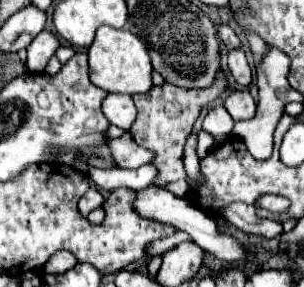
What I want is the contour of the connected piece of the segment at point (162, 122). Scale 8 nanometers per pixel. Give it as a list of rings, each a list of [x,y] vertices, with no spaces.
[[[217,70],[217,78],[213,86],[205,90],[181,90],[181,86],[161,84],[161,86],[153,86],[149,94],[133,94],[133,102],[137,106],[137,120],[133,122],[129,134],[139,146],[149,148],[157,154],[153,164],[159,168],[159,180],[157,180],[159,184],[185,178],[185,166],[183,166],[185,140],[193,130],[199,112],[217,98],[221,98],[225,90],[227,90],[227,76],[223,70]]]

